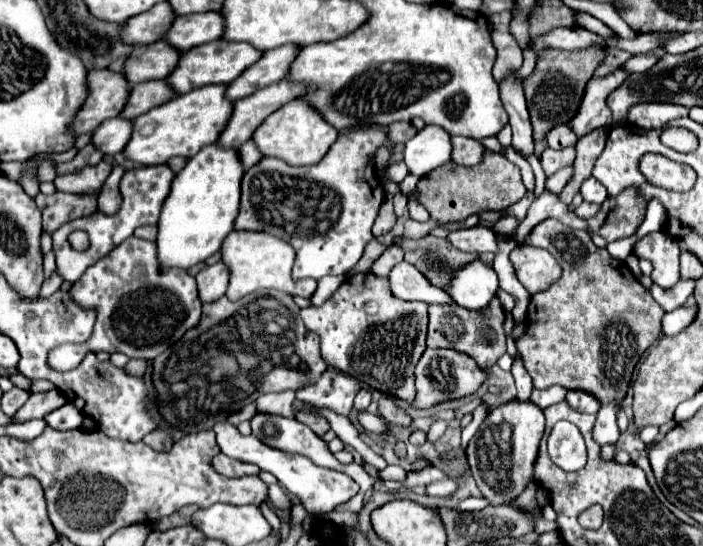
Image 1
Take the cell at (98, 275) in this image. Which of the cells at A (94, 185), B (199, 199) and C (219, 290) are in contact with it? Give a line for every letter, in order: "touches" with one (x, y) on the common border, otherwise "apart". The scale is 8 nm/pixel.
A: apart
B: touches (166, 266)
C: touches (197, 290)

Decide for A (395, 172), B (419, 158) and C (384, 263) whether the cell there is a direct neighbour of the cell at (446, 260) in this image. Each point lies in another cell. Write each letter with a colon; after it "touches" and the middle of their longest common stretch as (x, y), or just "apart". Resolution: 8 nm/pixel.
A: apart
B: apart
C: touches (402, 248)

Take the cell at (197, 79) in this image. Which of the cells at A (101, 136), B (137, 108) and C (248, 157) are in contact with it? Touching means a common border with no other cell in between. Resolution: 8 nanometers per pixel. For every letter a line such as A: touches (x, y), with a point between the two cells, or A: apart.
A: apart
B: touches (171, 86)
C: apart

